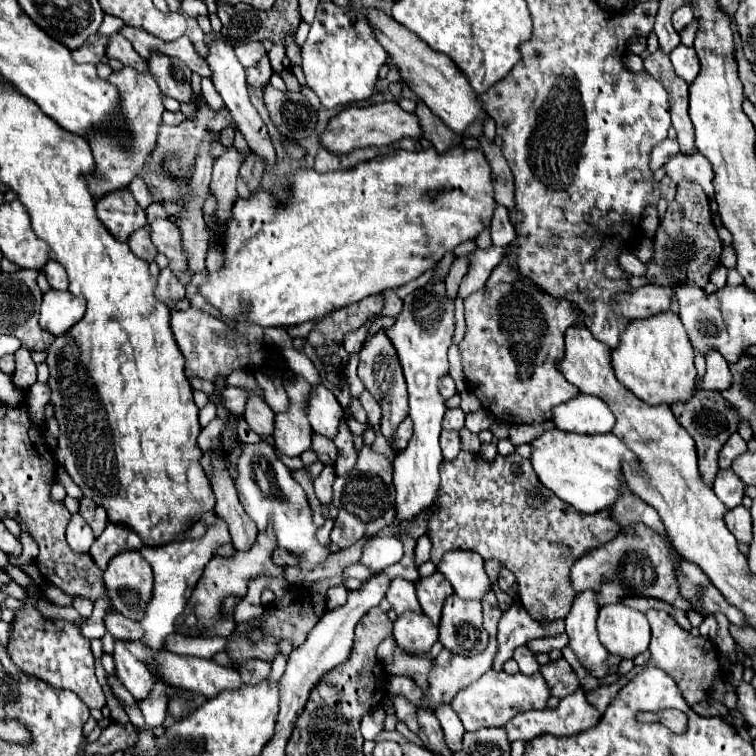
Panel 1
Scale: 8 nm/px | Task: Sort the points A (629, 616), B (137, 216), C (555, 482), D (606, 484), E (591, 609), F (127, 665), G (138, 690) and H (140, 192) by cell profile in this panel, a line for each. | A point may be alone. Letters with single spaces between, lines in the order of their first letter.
A
B
C D
E
F G
H

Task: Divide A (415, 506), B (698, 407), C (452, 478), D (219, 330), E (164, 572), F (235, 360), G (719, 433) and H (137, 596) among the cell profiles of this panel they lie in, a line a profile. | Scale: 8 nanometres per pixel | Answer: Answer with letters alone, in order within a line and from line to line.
A
B G
C
D F
E
H

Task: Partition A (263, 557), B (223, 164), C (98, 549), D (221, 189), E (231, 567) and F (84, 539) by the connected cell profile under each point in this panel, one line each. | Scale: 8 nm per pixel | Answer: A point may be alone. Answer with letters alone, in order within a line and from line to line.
A E
B D
C
F

